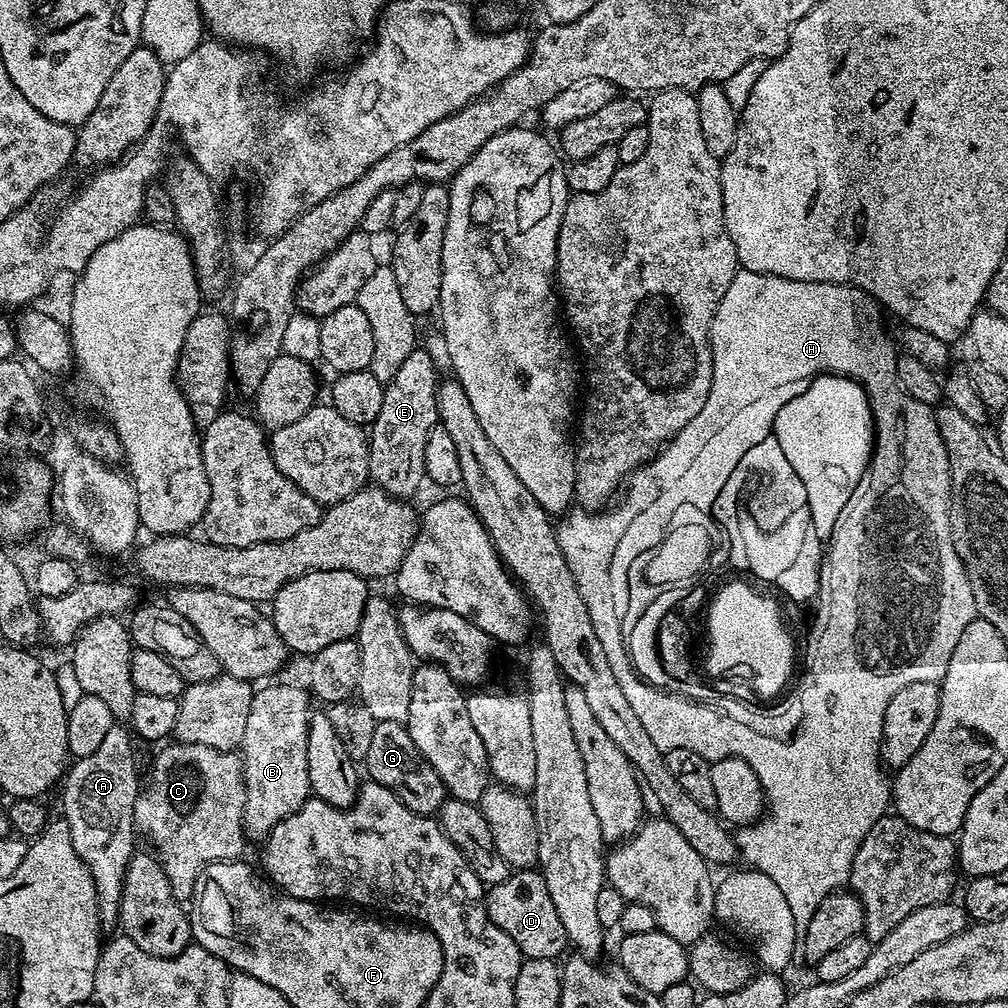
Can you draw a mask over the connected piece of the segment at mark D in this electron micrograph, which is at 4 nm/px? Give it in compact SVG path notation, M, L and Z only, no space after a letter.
M516 870L506 878L506 882L491 885L484 897L484 905L490 922L514 938L521 957L556 960L565 955L564 947L567 949L570 944L566 929L558 918L557 907L550 898L543 874L538 870Z

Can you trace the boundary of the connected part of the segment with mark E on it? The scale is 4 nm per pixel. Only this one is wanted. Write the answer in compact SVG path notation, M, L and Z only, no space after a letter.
M423 348L412 351L394 378L385 383L381 413L368 428L368 475L371 483L387 496L411 501L420 483L425 483L426 438L430 438L430 430L437 427L440 419L437 387L436 364Z

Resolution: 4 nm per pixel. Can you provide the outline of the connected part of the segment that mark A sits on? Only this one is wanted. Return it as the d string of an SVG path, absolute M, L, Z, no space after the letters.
M113 726L110 734L106 734L104 741L98 745L98 750L89 756L79 757L67 769L62 780L62 819L70 826L70 842L74 850L78 850L78 858L86 862L90 878L94 878L100 927L104 930L117 927L122 886L138 841L134 806L142 791L142 780L140 784L140 772L136 769L136 752L132 749L131 739L133 737L127 727Z

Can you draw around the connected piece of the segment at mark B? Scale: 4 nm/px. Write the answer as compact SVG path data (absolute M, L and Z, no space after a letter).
M272 684L261 692L260 689L253 691L242 745L246 786L244 830L249 841L263 841L282 818L297 812L310 798L312 787L306 746L314 704L309 693L301 688L296 684Z

